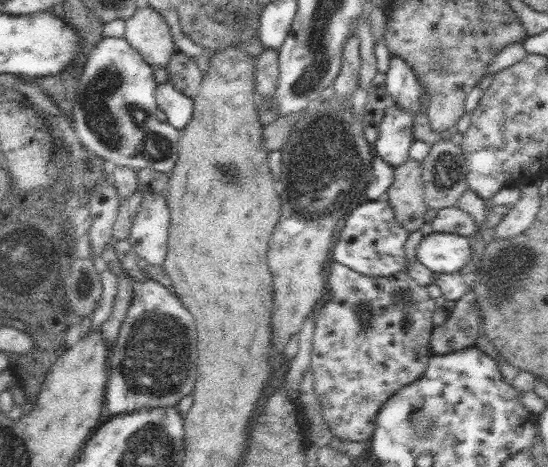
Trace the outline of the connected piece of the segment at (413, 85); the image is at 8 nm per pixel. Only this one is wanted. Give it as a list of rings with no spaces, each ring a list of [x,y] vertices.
[[[390,55],[390,66],[385,76],[385,86],[387,93],[400,108],[410,112],[415,116],[415,120],[423,120],[423,114],[420,114],[419,111],[423,89],[417,75],[413,73],[407,61]]]

